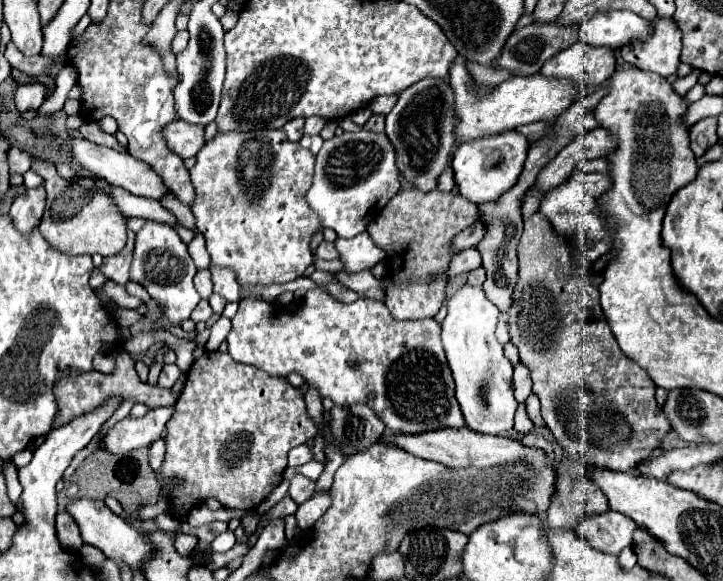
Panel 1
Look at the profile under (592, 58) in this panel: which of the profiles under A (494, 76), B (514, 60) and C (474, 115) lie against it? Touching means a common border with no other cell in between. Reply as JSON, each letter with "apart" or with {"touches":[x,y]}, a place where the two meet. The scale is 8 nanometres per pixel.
{"A":"apart","B":{"touches":[557,53]},"C":{"touches":[562,78]}}

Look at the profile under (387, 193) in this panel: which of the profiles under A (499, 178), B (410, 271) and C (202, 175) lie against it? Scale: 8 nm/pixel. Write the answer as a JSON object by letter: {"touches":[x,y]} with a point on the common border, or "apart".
{"A":"apart","B":{"touches":[381,209]},"C":{"touches":[306,197]}}

